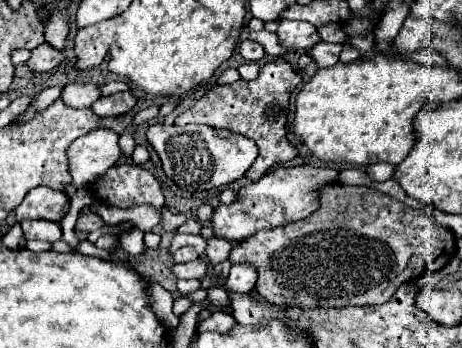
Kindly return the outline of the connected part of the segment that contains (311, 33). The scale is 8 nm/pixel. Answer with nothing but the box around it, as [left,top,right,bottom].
[277,19,321,51]

